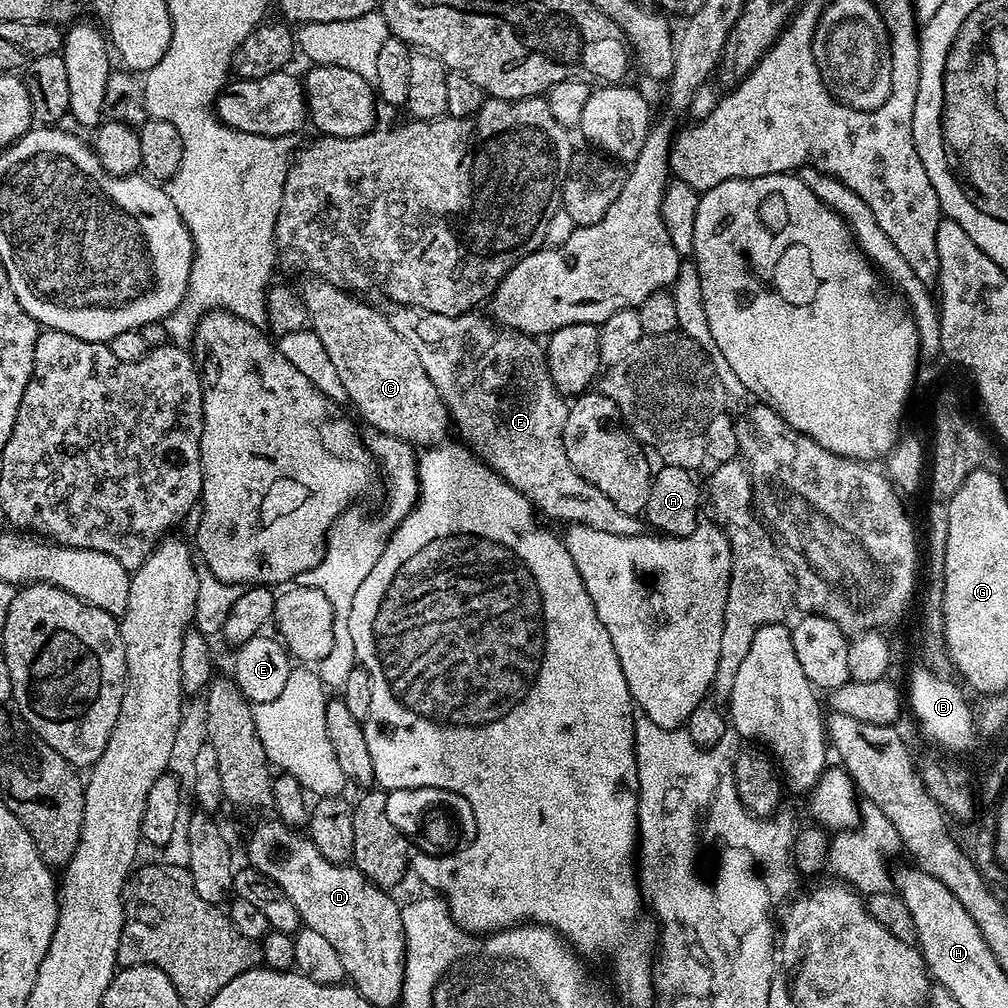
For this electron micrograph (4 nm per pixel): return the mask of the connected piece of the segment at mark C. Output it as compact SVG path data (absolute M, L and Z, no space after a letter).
M307 277L300 285L301 300L307 308L309 327L320 338L323 347L333 363L341 383L344 385L347 401L352 402L364 424L380 430L384 434L398 437L420 447L435 447L445 443L444 436L450 432L448 408L438 392L438 386L430 381L430 376L419 361L418 354L411 349L410 342L403 338L394 326L390 326L387 315L368 306L347 293L344 289L326 283L316 277Z

